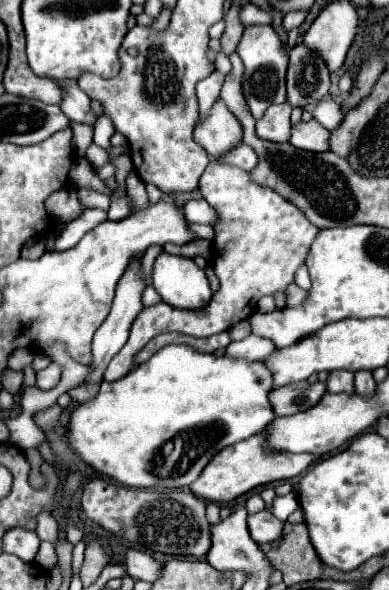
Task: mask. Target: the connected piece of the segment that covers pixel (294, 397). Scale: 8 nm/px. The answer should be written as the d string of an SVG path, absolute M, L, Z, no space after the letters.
M302 381L302 383L284 385L284 387L274 389L268 395L268 399L270 399L274 413L282 417L282 415L294 415L294 413L306 411L308 407L316 405L320 397L324 395L324 391L326 391L326 385L322 383L310 385L308 381Z

